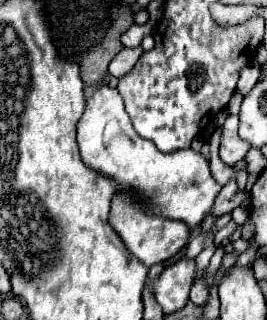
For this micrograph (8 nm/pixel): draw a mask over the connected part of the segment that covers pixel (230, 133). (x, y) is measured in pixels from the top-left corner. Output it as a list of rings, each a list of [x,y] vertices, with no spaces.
[[[228,115],[222,125],[222,141],[220,141],[220,157],[226,165],[236,165],[246,157],[250,143],[240,139],[238,135],[238,115]]]

